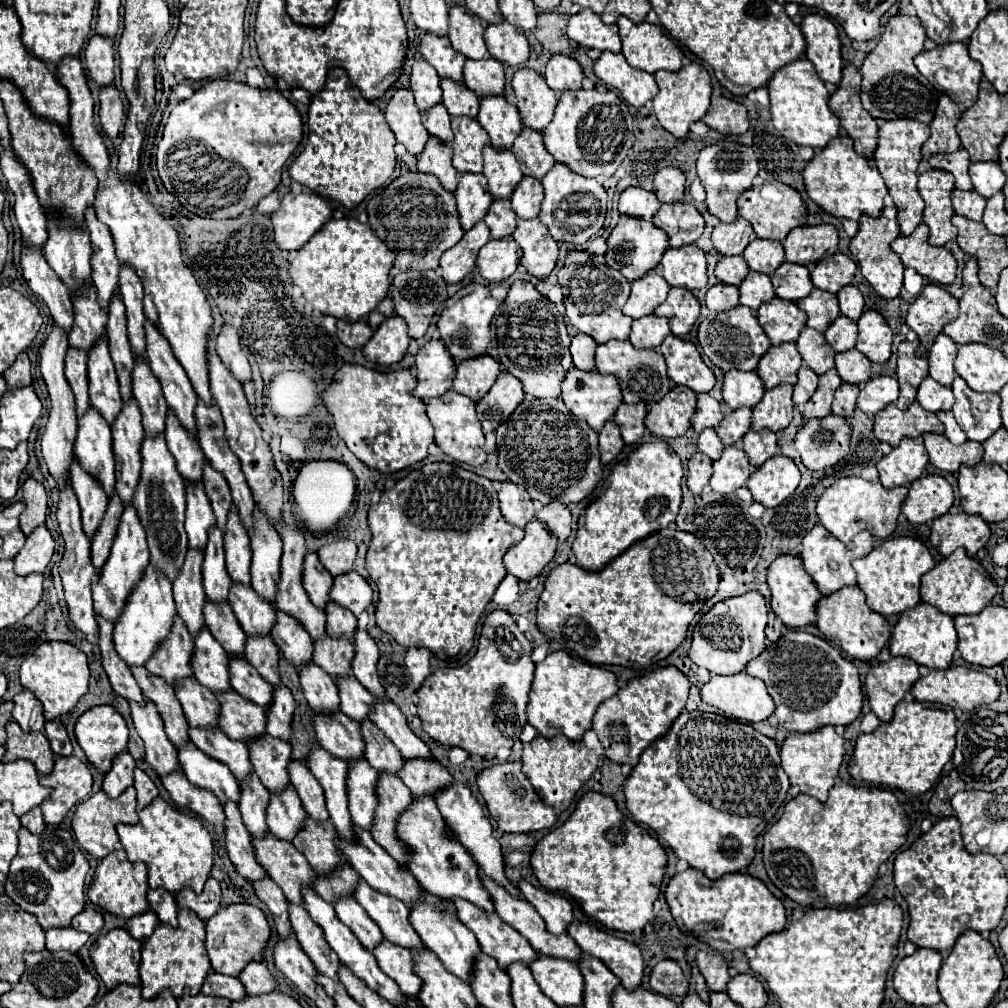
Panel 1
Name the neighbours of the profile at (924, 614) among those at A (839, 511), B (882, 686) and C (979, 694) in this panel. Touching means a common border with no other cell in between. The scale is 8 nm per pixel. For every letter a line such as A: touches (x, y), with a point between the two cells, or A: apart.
A: apart
B: touches (908, 658)
C: touches (941, 669)

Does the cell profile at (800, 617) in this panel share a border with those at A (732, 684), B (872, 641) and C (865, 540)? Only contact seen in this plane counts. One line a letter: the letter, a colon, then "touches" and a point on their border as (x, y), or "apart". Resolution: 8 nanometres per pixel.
A: apart
B: touches (815, 610)
C: touches (810, 577)

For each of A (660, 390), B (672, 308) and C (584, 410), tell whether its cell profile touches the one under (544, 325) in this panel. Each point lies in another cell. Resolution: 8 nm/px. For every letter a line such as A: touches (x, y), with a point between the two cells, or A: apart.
A: apart
B: apart
C: touches (562, 381)

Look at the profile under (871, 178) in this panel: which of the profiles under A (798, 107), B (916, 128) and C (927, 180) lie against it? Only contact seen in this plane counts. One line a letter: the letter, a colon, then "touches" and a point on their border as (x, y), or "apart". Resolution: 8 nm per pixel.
A: touches (828, 143)
B: touches (880, 175)
C: apart

